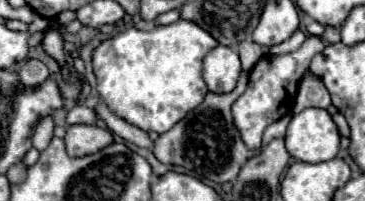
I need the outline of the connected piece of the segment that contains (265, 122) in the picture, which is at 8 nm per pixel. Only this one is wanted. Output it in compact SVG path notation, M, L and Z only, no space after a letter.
M307 36L307 40L301 44L299 50L291 52L291 54L283 54L283 56L263 56L255 62L251 74L249 74L249 84L247 90L233 102L233 120L235 126L241 132L243 142L255 150L257 146L261 146L261 136L263 130L279 120L281 116L289 114L295 102L295 92L297 86L309 66L311 56L315 56L317 52L321 52L325 48L323 40L319 36Z

